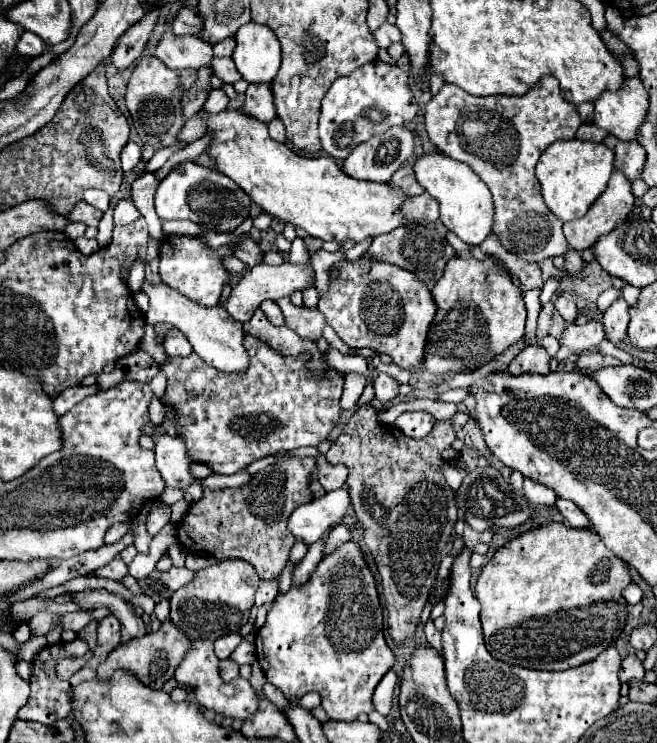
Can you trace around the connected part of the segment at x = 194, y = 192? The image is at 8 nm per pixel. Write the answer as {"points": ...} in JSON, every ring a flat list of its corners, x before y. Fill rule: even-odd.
{"points":[[184,161,176,165,162,179,154,203,156,203,156,213,162,221,174,221,174,219,190,219,194,223,206,221,218,225,220,231,234,231,248,217,250,197,220,171,194,165,192,161]]}

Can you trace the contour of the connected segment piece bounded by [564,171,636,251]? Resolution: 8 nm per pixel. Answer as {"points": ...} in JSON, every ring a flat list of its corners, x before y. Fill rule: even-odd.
{"points":[[614,171,608,183,608,191,604,191,604,195,592,203,588,215,584,215,584,219,564,223,564,237,568,247,576,251,594,247,602,235,610,233,612,227,628,217,634,201,636,199,630,191,630,181,624,179,620,171]]}

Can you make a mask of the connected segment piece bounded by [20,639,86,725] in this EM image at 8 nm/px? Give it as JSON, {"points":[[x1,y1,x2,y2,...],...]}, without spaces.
{"points":[[74,639,72,643,56,643,48,645,42,649,36,659,34,659,34,675,30,679,30,699,28,703,20,709,20,719,26,721,38,721,44,725,52,725,72,713,72,695,74,695,74,685,70,681,60,681,56,675,56,661,64,657,84,657,86,655,86,643,82,639]]}

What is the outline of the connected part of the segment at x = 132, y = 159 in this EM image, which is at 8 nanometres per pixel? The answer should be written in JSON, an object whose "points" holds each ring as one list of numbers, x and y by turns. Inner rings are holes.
{"points":[[128,141,128,145,124,145,124,149,122,149,120,161,122,161,122,169,124,169,124,171,136,167,136,165,140,163,140,147,138,147,136,143]]}

